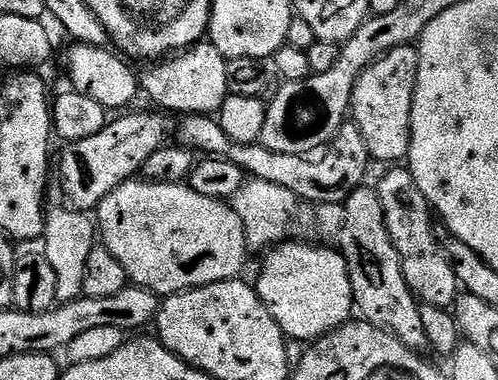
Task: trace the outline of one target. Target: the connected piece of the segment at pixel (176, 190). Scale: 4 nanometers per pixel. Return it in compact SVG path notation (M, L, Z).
M134 177L129 182L116 187L97 206L95 209L95 226L99 232L100 242L109 250L111 257L115 257L115 261L119 261L119 265L123 265L129 283L138 287L146 287L147 290L154 291L158 297L177 295L181 291L192 291L195 287L206 287L212 283L222 283L228 279L238 278L242 274L240 271L245 267L245 258L251 254L251 248L243 233L243 221L239 221L239 213L235 213L226 200L203 197L203 193L195 193L195 189L191 189L185 183L151 183L144 178Z

